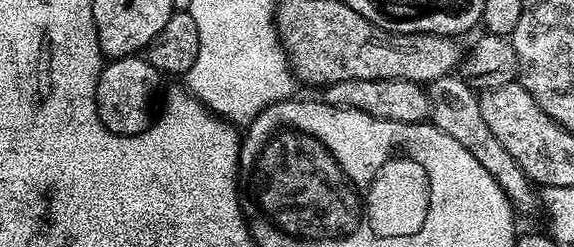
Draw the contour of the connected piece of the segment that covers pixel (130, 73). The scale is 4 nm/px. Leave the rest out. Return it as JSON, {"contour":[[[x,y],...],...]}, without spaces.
{"contour":[[[132,55],[108,60],[100,68],[95,92],[97,115],[101,123],[105,123],[105,127],[117,135],[132,137],[144,133],[153,120],[151,100],[155,97],[155,88],[158,87],[159,80],[159,70],[151,66],[146,56]]]}

